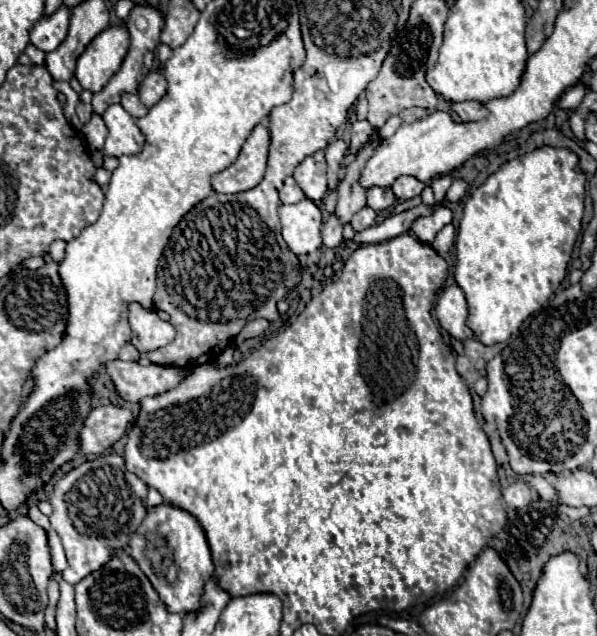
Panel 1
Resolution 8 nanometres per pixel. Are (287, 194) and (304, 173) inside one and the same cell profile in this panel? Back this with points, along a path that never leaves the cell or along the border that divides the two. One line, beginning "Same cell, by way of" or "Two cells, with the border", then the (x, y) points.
Two cells, with the border (292, 176), (295, 179), (295, 182), (297, 182), (297, 184), (299, 185), (299, 188), (303, 190), (306, 197)

